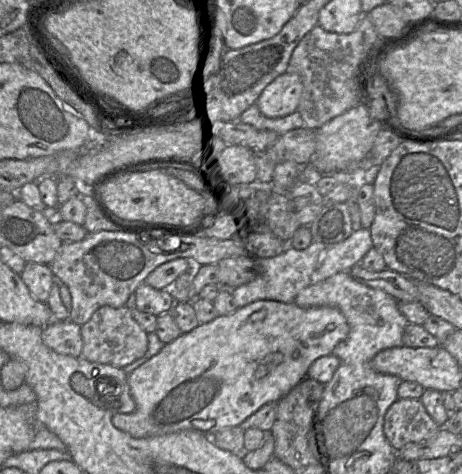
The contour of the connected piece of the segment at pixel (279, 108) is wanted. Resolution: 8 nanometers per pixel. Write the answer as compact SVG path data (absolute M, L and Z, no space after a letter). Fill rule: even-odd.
M286 72L264 89L257 106L267 118L284 118L297 111L302 93L303 84L299 75Z

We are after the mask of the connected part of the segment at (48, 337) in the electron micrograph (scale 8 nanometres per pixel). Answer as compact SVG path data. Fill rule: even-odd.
M53 321L43 327L43 342L58 354L82 357L83 339L81 326L71 322Z

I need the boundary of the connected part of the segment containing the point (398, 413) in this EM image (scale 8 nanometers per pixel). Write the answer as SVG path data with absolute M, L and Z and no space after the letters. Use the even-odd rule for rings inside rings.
M398 399L384 418L384 434L395 449L434 436L440 428L417 399Z

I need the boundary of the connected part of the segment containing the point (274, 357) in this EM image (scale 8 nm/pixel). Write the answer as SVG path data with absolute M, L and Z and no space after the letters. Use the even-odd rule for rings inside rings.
M259 300L238 308L233 314L218 316L213 321L199 324L187 333L182 333L170 343L164 344L162 349L149 360L138 366L128 374L128 384L131 396L135 402L135 410L131 413L117 413L112 418L113 425L132 437L144 438L153 435L163 435L179 431L195 431L209 438L214 433L228 427L239 426L248 417L253 415L263 405L278 402L292 388L307 377L309 367L318 358L332 354L334 348L349 334L349 325L342 312L330 306L299 307L295 303L283 303L273 300Z

